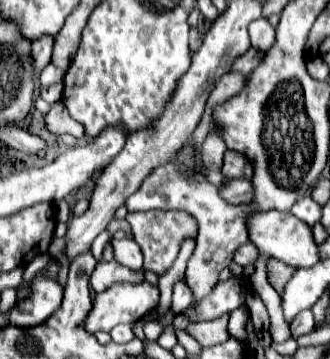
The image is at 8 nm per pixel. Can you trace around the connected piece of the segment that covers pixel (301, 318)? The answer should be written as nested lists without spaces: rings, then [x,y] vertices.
[[[308,309],[308,311],[302,311],[298,317],[296,317],[296,321],[290,325],[290,331],[292,331],[292,339],[298,339],[300,335],[304,335],[304,333],[310,333],[310,331],[314,331],[314,315],[312,315],[312,311]]]

